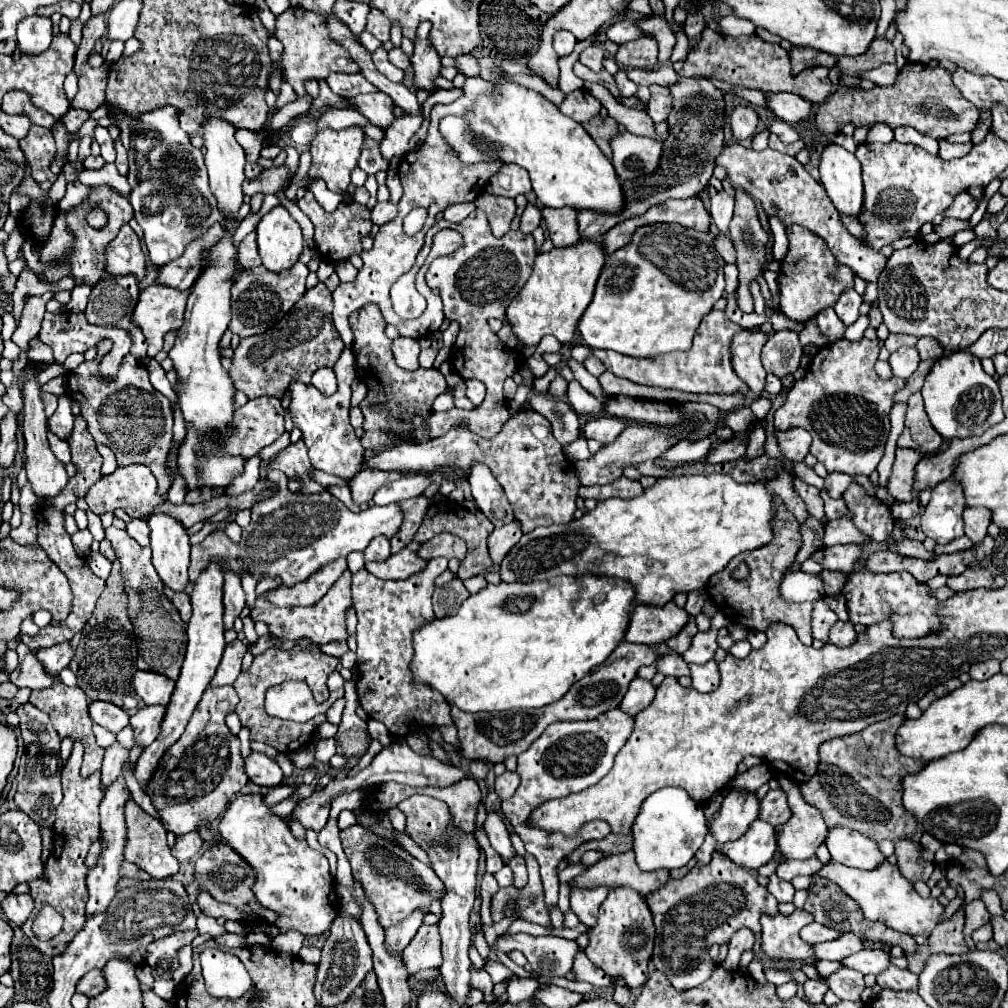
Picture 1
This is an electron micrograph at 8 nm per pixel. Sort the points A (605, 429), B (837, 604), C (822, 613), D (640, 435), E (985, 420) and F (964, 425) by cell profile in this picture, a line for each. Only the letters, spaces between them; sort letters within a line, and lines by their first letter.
A
B
C
D
E F

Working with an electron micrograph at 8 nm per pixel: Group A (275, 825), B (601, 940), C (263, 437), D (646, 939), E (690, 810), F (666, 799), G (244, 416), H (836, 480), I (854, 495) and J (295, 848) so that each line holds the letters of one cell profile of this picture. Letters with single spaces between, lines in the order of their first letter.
A J
B D
C G
E F
H
I

